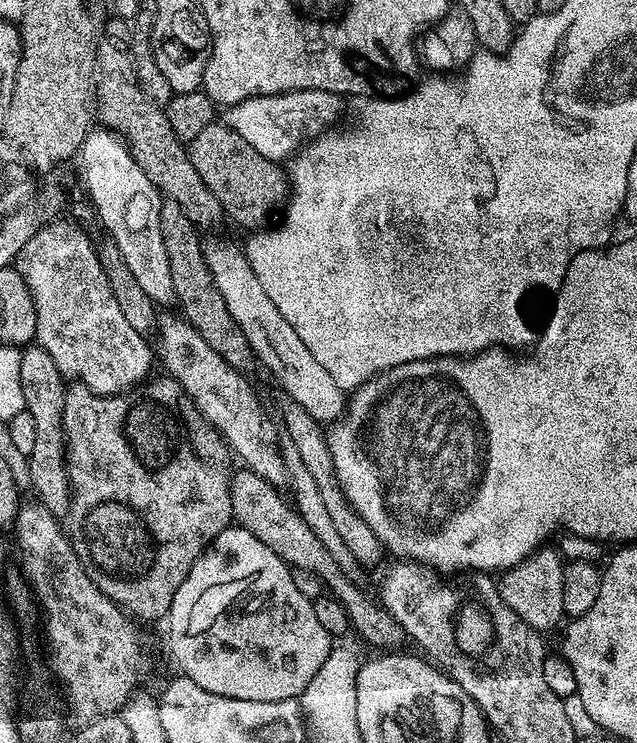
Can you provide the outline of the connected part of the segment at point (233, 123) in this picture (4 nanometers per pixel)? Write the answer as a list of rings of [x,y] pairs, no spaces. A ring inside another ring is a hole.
[[[294,90],[279,92],[273,96],[255,96],[246,98],[237,104],[229,104],[223,109],[222,122],[230,130],[242,134],[262,158],[277,162],[287,161],[297,155],[304,132],[309,138],[331,129],[340,116],[341,97],[326,90]]]

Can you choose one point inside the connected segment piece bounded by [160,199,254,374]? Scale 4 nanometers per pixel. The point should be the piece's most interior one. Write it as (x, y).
(201, 304)

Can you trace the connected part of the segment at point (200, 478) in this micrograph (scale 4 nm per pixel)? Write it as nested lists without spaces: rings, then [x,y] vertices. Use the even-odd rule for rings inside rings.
[[[153,375],[143,384],[129,388],[127,392],[117,392],[115,396],[99,396],[79,382],[69,383],[64,389],[64,447],[66,449],[64,463],[68,465],[68,482],[70,485],[66,535],[71,540],[82,566],[88,571],[88,577],[98,586],[98,590],[102,590],[102,594],[106,594],[119,608],[123,608],[137,621],[163,621],[167,617],[170,606],[174,602],[174,594],[178,594],[178,586],[182,586],[182,582],[186,582],[186,574],[190,574],[195,560],[203,554],[208,544],[218,538],[218,534],[222,534],[233,523],[233,453],[225,444],[224,437],[192,405],[192,399],[184,393],[184,387],[173,376],[159,375]]]

